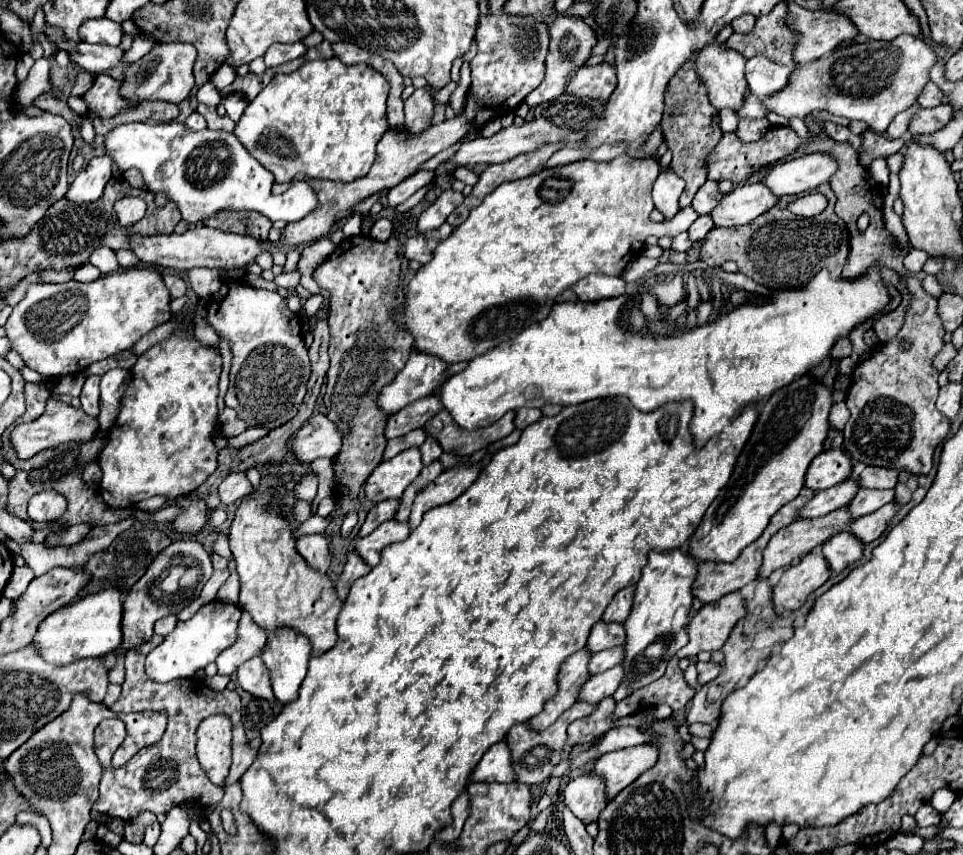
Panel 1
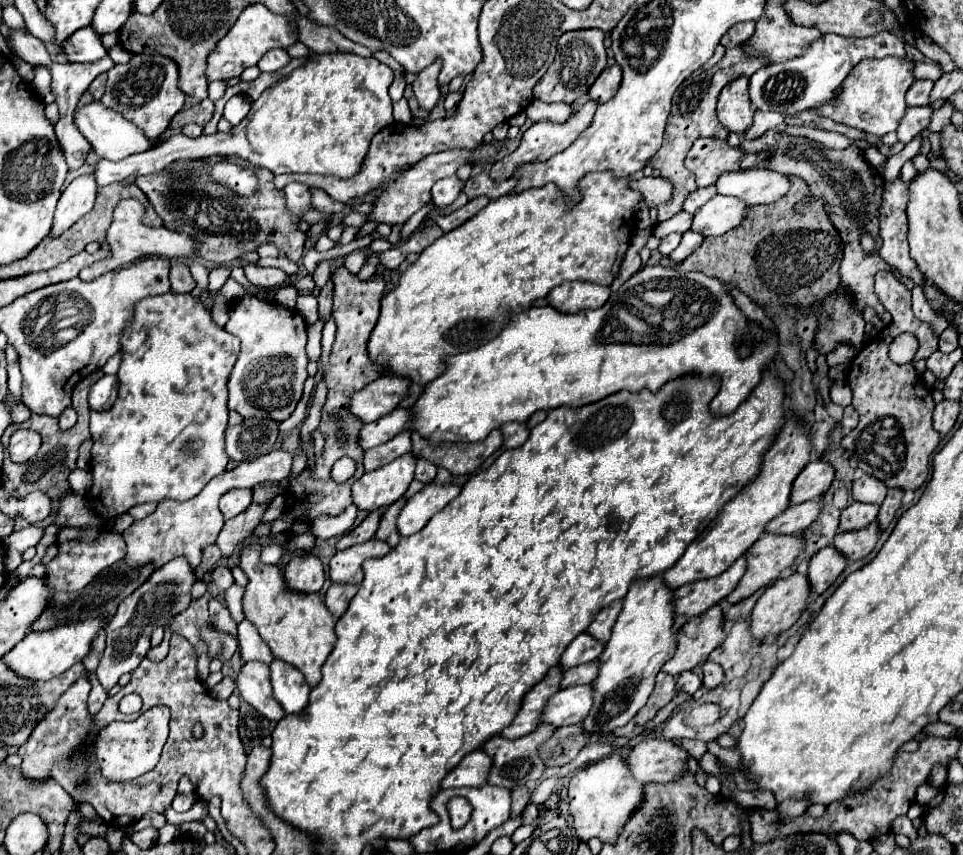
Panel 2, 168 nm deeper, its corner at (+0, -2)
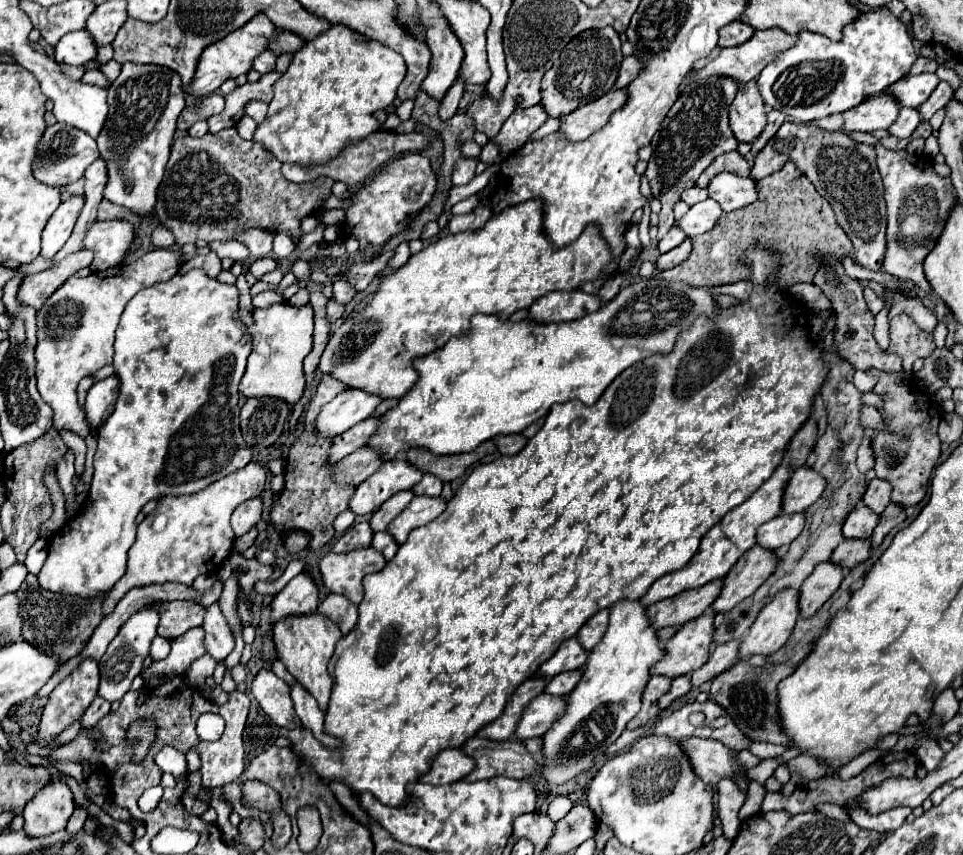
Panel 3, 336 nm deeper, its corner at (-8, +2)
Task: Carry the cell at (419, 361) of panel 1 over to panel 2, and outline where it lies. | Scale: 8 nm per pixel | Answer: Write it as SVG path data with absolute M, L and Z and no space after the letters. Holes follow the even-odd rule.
M381 376L361 388L361 392L353 392L349 398L349 412L361 422L373 422L381 416L393 412L397 404L407 394L411 382L399 376Z

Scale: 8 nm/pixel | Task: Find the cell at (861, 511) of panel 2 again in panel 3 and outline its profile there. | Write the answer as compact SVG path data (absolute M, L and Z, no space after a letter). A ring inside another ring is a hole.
M867 506L853 508L843 524L843 534L845 538L871 538L877 522L879 516L871 508Z

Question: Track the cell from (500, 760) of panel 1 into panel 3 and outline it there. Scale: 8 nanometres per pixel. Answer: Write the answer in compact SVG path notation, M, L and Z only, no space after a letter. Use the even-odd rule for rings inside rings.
M461 748L459 750L445 750L433 762L433 768L421 776L425 784L453 784L463 780L473 772L475 760L467 756Z

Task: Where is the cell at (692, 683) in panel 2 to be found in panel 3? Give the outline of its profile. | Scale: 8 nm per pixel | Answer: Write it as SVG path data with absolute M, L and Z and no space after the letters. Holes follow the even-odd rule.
M677 676L677 678L673 680L669 692L661 698L659 706L661 706L661 708L667 708L671 702L675 702L675 700L681 698L681 696L685 696L689 690L691 690L691 678L689 678L689 676Z

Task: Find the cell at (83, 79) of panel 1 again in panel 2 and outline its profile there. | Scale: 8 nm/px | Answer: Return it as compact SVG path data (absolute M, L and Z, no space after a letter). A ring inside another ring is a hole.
M99 74L99 76L91 82L89 92L91 92L91 96L93 96L95 100L99 100L99 98L103 96L103 92L105 92L105 80L107 80L107 74Z

